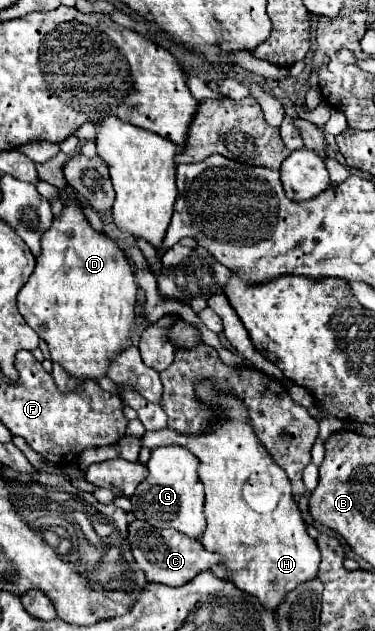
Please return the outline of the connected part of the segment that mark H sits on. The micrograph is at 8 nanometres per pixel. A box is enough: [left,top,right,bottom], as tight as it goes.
[142,380,320,609]

